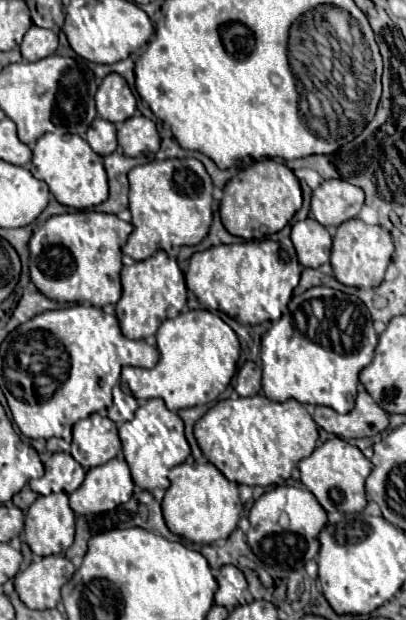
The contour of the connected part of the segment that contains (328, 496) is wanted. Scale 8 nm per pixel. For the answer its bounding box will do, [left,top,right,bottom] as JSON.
[298,429,371,513]

